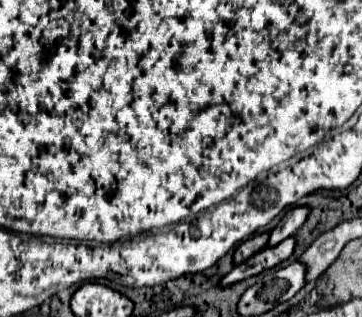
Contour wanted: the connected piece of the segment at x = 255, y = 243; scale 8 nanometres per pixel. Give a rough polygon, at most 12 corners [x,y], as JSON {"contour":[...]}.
{"contour":[[270,233],[254,235],[234,253],[234,263],[244,263],[268,245]]}

